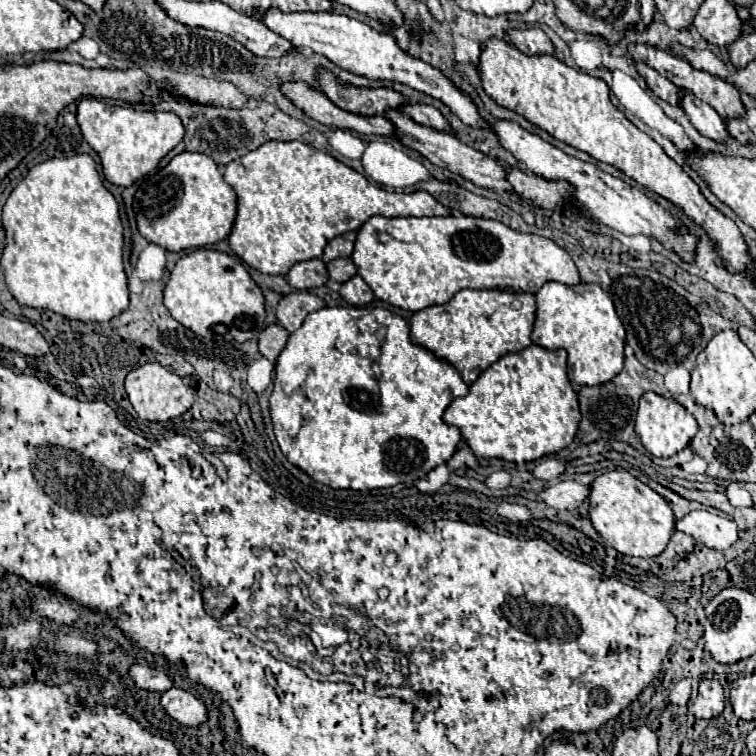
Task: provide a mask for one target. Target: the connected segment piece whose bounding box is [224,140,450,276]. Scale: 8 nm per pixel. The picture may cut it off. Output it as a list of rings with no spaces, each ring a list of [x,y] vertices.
[[[270,140],[260,148],[228,162],[224,180],[238,196],[236,220],[228,234],[230,248],[262,274],[284,276],[296,262],[320,258],[324,246],[350,230],[358,230],[370,216],[448,216],[450,208],[424,190],[388,192],[368,182],[360,172],[344,166],[304,142]]]

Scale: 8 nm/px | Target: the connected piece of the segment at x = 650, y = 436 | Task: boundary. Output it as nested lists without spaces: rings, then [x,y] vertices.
[[[646,392],[646,394],[640,396],[634,430],[636,430],[642,446],[652,456],[670,458],[670,456],[678,454],[682,448],[688,446],[688,442],[694,438],[698,426],[696,426],[696,420],[692,418],[692,414],[682,404],[678,404],[676,400],[664,398],[664,396],[654,394],[654,392]]]

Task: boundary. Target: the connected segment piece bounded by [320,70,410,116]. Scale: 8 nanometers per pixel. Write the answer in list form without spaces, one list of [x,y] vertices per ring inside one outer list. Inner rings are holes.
[[[320,70],[320,90],[342,110],[360,114],[360,116],[382,116],[388,110],[398,110],[410,104],[408,98],[390,90],[390,88],[354,88],[336,82],[336,78]]]

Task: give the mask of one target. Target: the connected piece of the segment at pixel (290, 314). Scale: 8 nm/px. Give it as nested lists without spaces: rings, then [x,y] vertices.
[[[292,292],[292,294],[286,294],[278,302],[276,318],[288,332],[292,332],[302,326],[306,314],[310,314],[312,310],[320,310],[320,308],[324,308],[322,298],[310,292]]]

